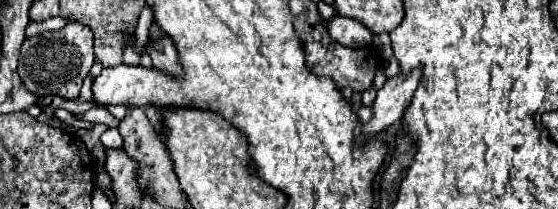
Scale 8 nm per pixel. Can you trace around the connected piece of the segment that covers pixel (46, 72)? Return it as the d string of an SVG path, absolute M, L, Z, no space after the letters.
M69 22L61 30L45 32L33 38L25 38L19 50L19 74L25 86L39 98L47 94L59 94L63 98L77 98L83 78L89 74L95 62L93 34L79 22Z

